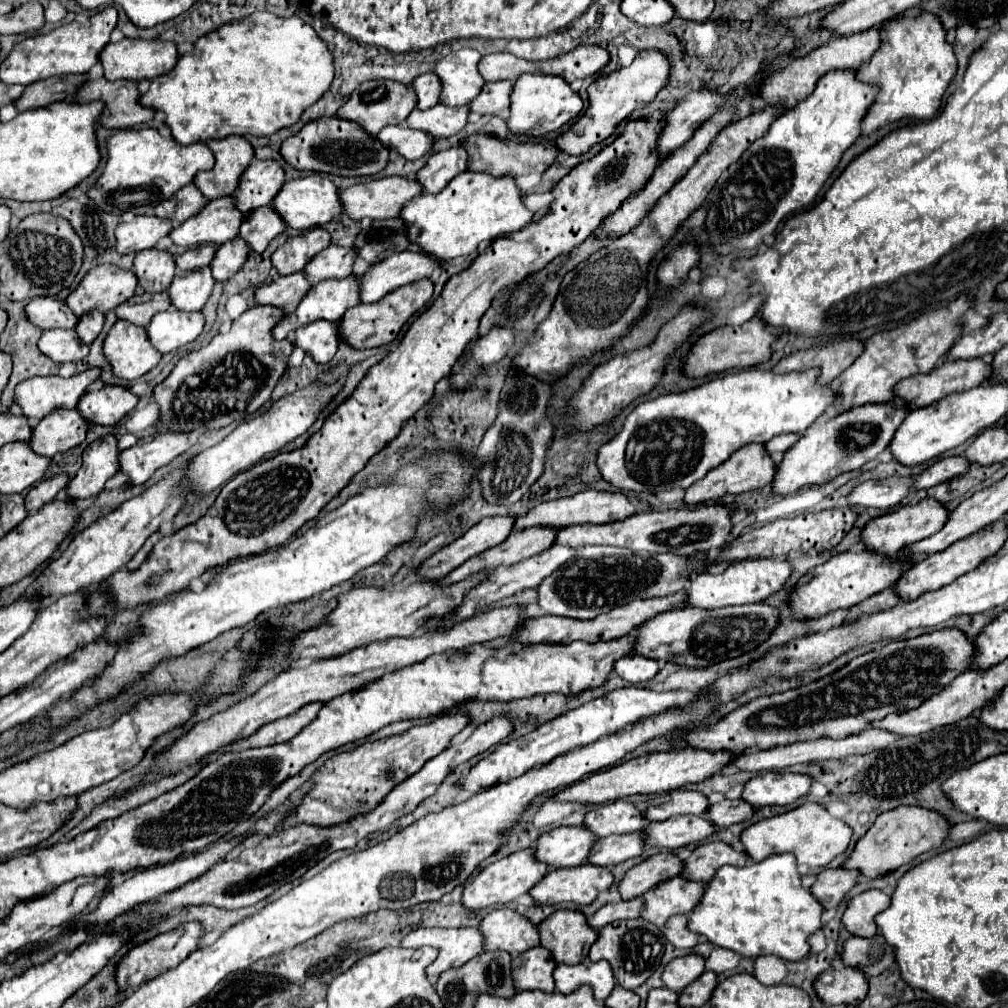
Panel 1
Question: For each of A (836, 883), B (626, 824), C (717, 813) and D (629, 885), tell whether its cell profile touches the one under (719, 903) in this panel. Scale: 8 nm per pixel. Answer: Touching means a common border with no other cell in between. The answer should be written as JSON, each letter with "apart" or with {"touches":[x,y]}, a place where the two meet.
{"A":{"touches":[817,899]},"B":"apart","C":"apart","D":"apart"}

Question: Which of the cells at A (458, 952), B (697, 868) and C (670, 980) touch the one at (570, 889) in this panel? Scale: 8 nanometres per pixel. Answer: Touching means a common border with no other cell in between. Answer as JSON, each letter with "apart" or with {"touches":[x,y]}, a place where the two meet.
{"A":"apart","B":"apart","C":"apart"}

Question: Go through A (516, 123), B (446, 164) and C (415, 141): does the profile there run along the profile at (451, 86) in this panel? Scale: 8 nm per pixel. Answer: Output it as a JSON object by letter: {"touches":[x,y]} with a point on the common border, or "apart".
{"A":"apart","B":"apart","C":"apart"}

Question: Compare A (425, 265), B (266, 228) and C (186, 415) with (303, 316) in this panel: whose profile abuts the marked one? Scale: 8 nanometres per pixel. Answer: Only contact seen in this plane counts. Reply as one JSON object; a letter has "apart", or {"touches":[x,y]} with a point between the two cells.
{"A":{"touches":[360,289]},"B":"apart","C":{"touches":[275,327]}}

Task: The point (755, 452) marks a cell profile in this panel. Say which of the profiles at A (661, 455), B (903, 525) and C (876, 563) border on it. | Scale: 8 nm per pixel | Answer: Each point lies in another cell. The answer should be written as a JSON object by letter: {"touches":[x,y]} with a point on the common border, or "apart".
{"A":{"touches":[722,462]},"B":"apart","C":"apart"}

